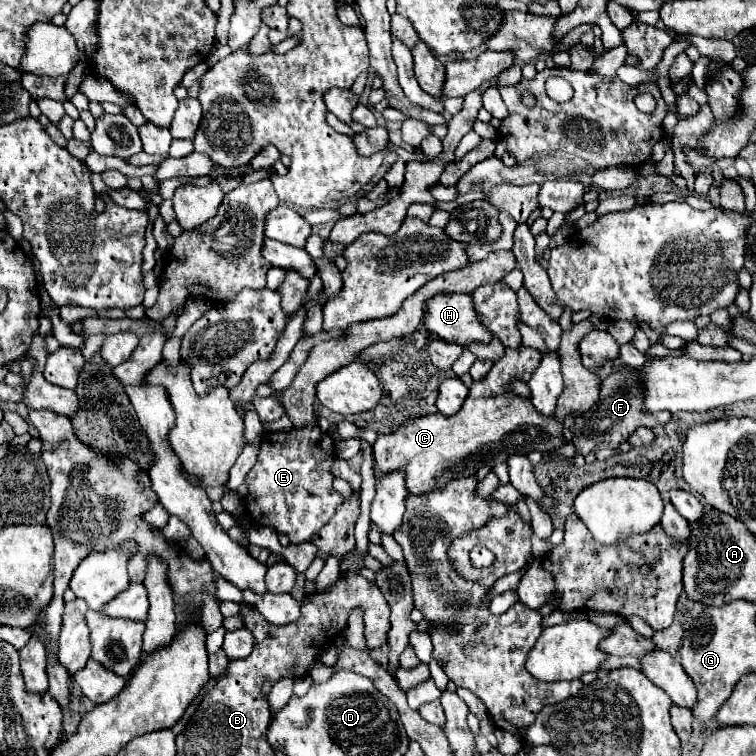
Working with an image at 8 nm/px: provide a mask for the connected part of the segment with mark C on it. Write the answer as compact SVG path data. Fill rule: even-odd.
M529 346L505 348L505 356L493 364L483 382L473 382L471 392L463 408L455 416L441 416L439 412L409 416L401 420L395 432L379 434L373 444L375 476L383 476L395 470L405 470L405 486L409 494L421 496L433 490L441 490L455 478L467 478L477 474L479 468L493 468L505 462L509 456L529 452L549 452L563 444L563 424L553 416L539 416L531 400L519 398L509 392L509 380L531 378L541 361L541 352ZM485 402L491 408L485 408Z

